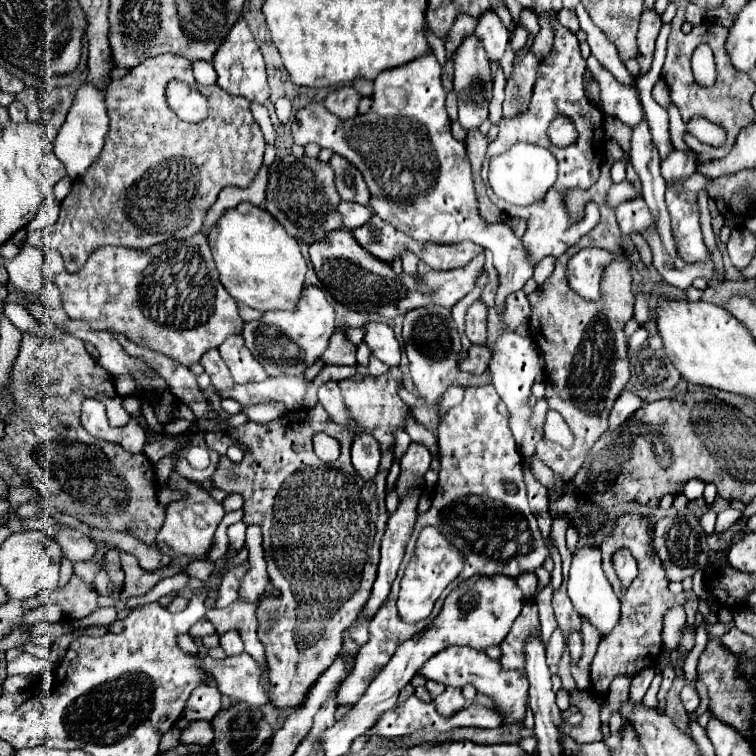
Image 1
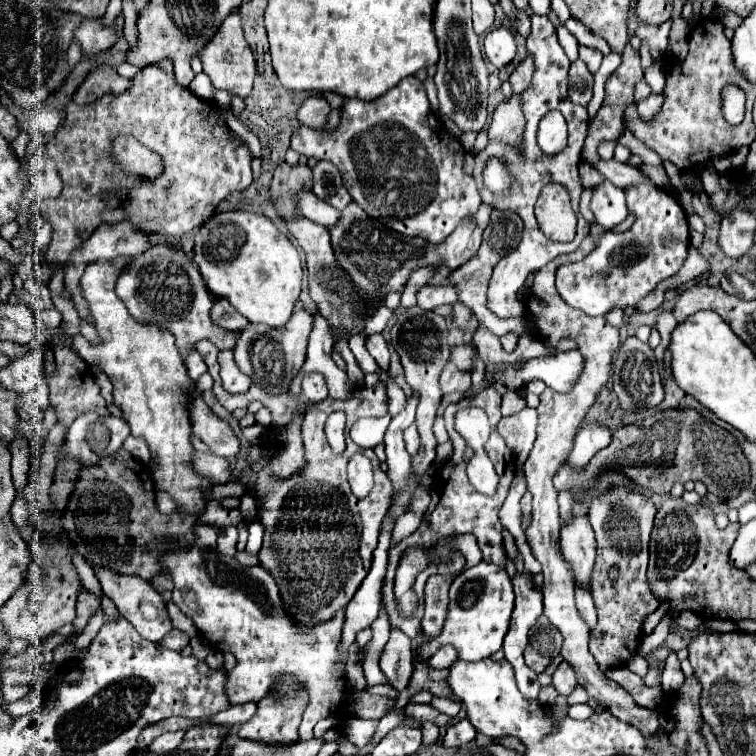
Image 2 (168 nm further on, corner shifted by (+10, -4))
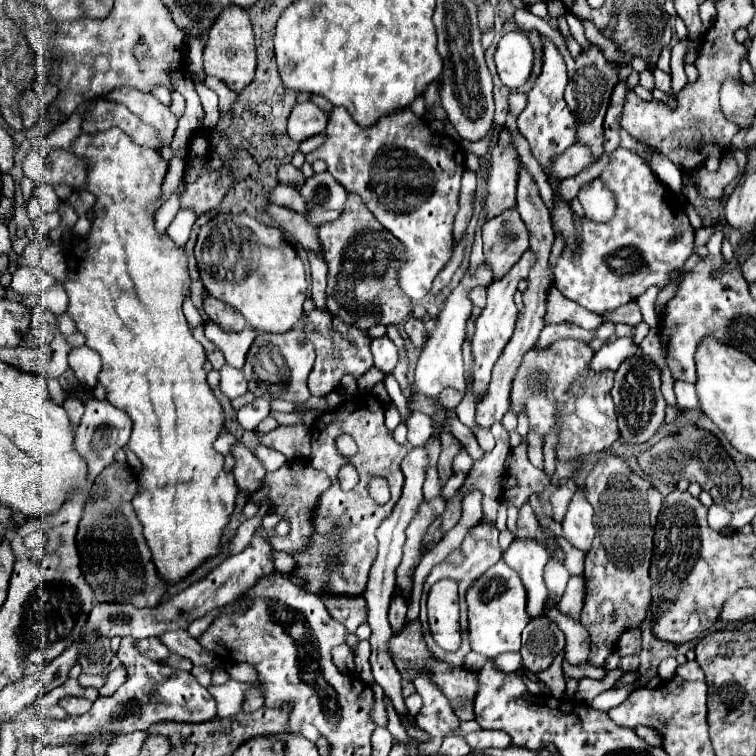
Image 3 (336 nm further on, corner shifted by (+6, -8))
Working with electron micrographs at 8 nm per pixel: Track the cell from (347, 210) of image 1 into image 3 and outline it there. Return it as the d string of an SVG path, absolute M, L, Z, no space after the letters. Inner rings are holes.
M276 184L276 188L270 192L270 202L278 204L278 206L284 206L284 208L290 208L298 214L306 212L306 204L304 204L298 188L294 188L294 186Z

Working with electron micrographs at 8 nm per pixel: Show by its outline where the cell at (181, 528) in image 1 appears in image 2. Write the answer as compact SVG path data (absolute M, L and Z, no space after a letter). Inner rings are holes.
M196 522L194 532L198 540L192 546L170 548L162 554L162 568L170 572L174 580L172 602L194 622L198 634L206 638L214 650L232 652L236 656L238 668L228 672L226 682L230 704L260 702L280 676L294 674L310 694L298 728L300 738L312 738L316 722L330 714L348 718L348 714L344 714L344 680L332 672L332 664L338 660L336 648L340 644L344 612L336 612L334 620L314 628L296 626L282 608L274 578L262 566L242 566L238 560L222 556L216 548L218 530L214 524Z

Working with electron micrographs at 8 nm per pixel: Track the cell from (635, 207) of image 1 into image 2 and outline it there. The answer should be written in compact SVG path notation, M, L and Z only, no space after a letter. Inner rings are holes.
M608 180L594 188L590 208L592 208L594 216L596 216L596 222L600 222L600 226L606 228L606 230L612 230L620 222L624 222L626 216L628 216L624 190L616 188Z

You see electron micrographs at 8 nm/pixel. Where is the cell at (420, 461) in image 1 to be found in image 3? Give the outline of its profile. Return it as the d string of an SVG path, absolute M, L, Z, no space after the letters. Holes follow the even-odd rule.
M414 412L406 422L406 426L408 426L408 442L412 446L424 446L432 436L432 420L424 412Z

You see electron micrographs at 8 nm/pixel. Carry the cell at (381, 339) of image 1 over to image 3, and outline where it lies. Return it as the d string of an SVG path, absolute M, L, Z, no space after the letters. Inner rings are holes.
M388 336L372 340L372 354L374 354L376 368L380 368L384 372L394 370L396 362L398 362L398 348L394 346L394 342Z

